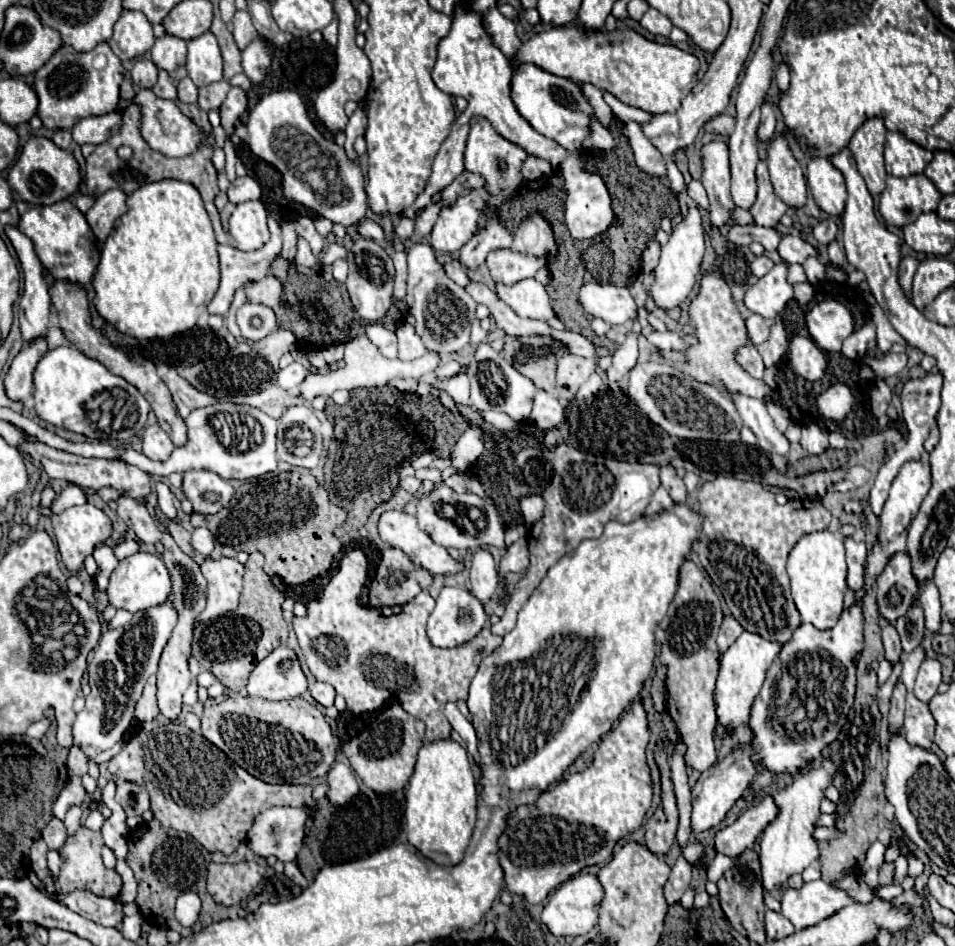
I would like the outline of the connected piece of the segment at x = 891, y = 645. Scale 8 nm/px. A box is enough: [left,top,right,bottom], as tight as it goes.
[878,616,902,664]

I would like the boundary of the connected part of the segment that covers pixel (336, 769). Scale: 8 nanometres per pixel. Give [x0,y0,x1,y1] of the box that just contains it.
[328,762,358,806]

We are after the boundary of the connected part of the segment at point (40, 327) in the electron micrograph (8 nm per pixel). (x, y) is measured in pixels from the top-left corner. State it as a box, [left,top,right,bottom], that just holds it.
[6,226,50,344]

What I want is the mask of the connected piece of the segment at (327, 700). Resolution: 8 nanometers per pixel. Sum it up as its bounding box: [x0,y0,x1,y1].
[310,682,336,706]

